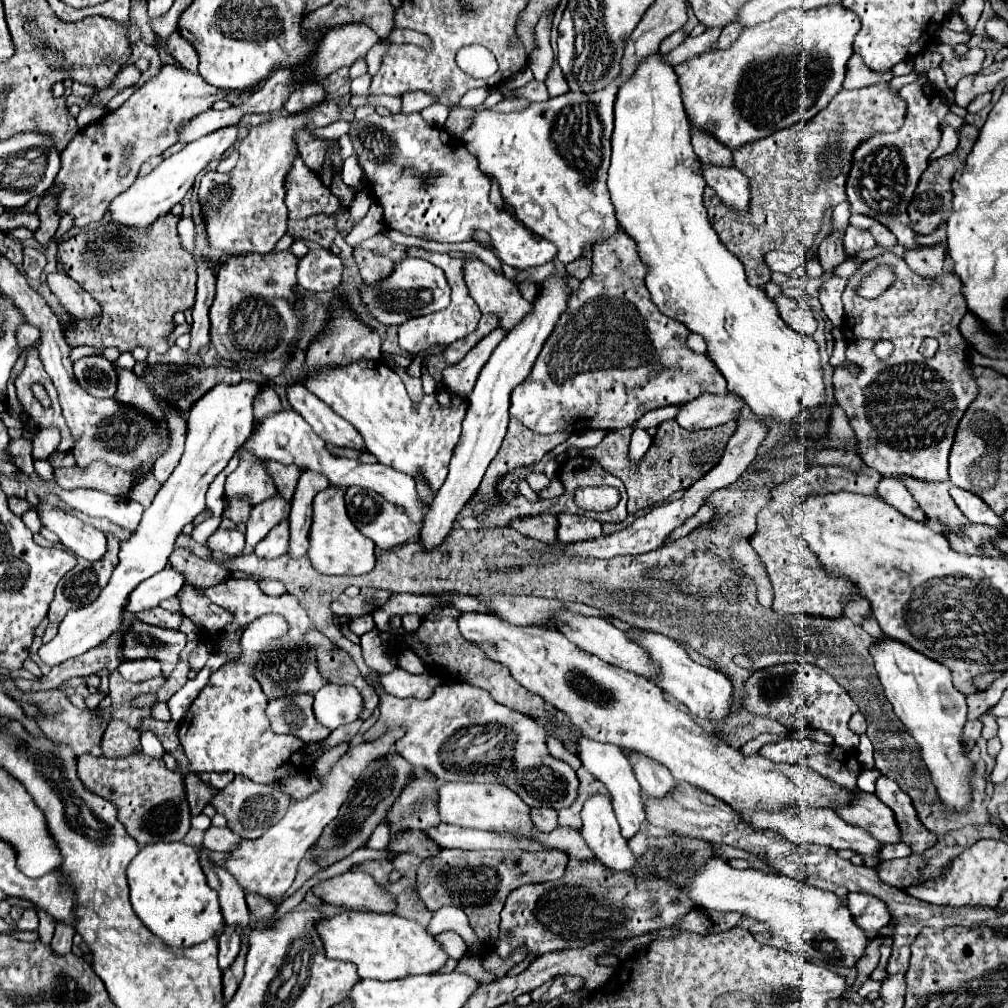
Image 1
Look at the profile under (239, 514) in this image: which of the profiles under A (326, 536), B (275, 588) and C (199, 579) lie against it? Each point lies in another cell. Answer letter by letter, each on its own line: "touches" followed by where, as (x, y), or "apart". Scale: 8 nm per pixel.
A: apart
B: apart
C: apart

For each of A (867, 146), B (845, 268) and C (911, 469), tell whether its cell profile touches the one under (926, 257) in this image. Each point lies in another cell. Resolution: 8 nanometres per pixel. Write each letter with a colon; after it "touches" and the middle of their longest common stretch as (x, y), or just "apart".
A: touches (916, 250)
B: apart
C: touches (918, 273)

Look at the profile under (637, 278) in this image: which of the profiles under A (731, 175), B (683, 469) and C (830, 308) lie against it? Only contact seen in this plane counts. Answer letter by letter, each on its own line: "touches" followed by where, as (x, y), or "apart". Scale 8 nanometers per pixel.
A: apart
B: touches (620, 429)
C: apart

